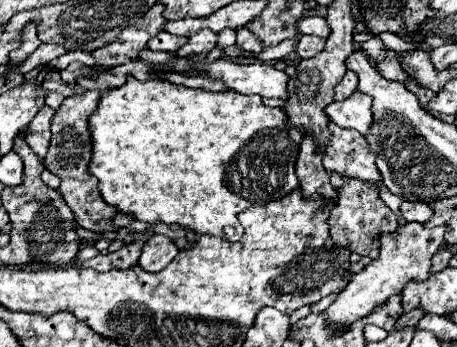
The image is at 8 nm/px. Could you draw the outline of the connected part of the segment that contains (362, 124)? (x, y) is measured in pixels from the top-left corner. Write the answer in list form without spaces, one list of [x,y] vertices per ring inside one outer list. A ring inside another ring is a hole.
[[[357,90],[343,102],[331,102],[325,108],[325,114],[329,116],[331,122],[335,122],[341,128],[353,128],[365,134],[373,124],[371,102],[373,102],[371,96],[365,96],[363,92]]]

